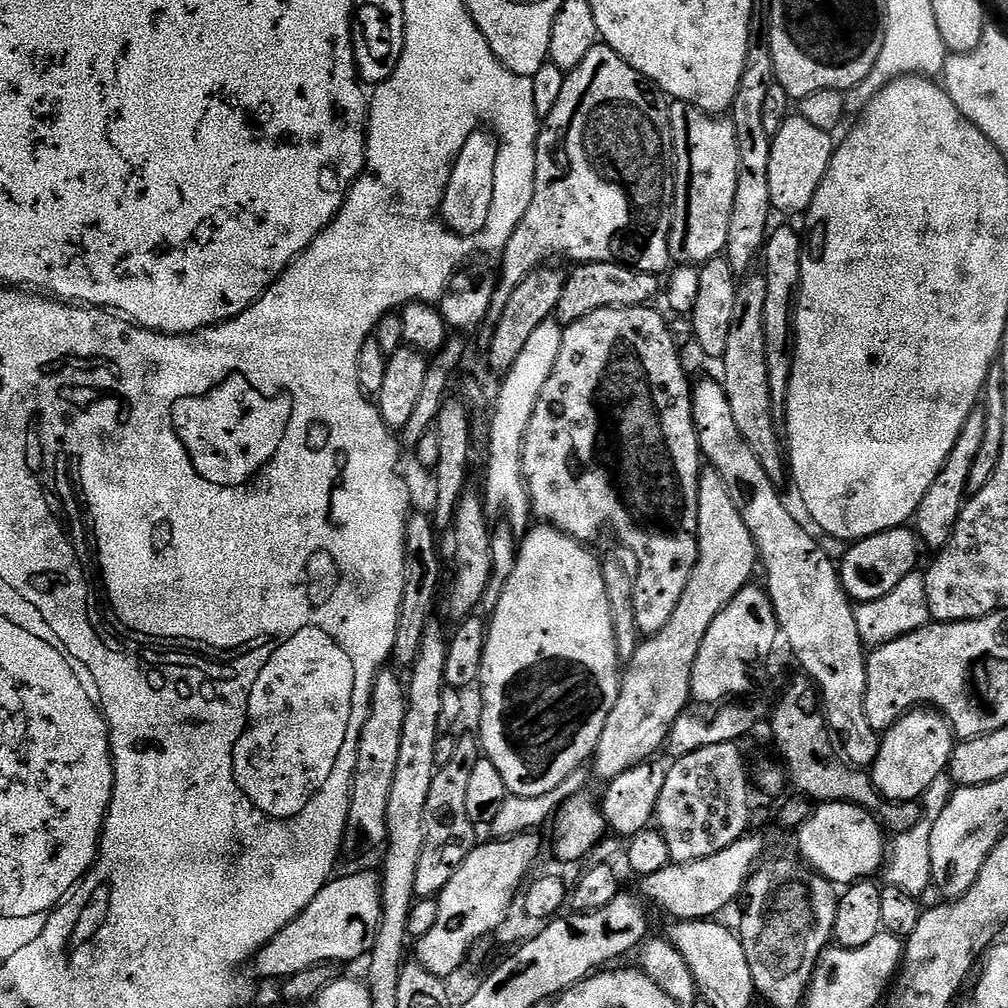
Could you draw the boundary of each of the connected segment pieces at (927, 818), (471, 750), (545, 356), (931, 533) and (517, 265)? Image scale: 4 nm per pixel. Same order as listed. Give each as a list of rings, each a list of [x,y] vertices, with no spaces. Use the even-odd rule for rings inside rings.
[[[948,773],[934,778],[934,782],[930,784],[921,797],[921,818],[918,825],[914,826],[913,830],[899,833],[893,839],[895,840],[893,844],[891,841],[886,858],[884,875],[886,874],[888,878],[886,879],[887,883],[918,898],[919,903],[925,909],[936,908],[940,904],[945,903],[946,900],[944,889],[940,887],[939,883],[933,882],[932,879],[932,867],[930,866],[930,831],[933,829],[934,822],[942,814],[942,810],[947,806],[953,791],[954,785]],[[928,886],[929,888],[926,889]],[[924,890],[925,892],[922,893]]]
[[[475,735],[460,736],[454,746],[450,763],[436,769],[434,782],[430,782],[430,794],[426,797],[426,842],[422,842],[422,858],[418,862],[418,874],[414,874],[414,890],[417,897],[436,898],[454,878],[454,870],[462,866],[466,854],[478,843],[477,825],[472,823],[466,811],[466,793],[474,766],[482,758],[479,739]]]
[[[555,319],[542,322],[538,330],[526,342],[518,362],[503,377],[504,385],[496,396],[496,413],[492,416],[492,500],[490,496],[490,508],[493,513],[504,511],[508,515],[507,523],[513,529],[527,529],[528,520],[532,516],[532,500],[528,496],[528,484],[524,480],[522,470],[522,450],[524,449],[524,435],[526,426],[530,426],[530,418],[534,414],[534,406],[538,406],[538,394],[542,394],[542,386],[546,386],[546,378],[550,378],[550,370],[554,370],[554,362],[558,362],[558,350],[562,346],[562,328]]]
[[[977,406],[970,418],[966,418],[966,426],[962,426],[962,434],[958,434],[958,442],[954,442],[954,450],[946,458],[942,470],[938,470],[938,478],[930,482],[930,490],[922,498],[914,517],[914,531],[925,545],[932,550],[939,550],[948,543],[952,531],[964,509],[966,497],[969,495],[968,482],[970,470],[974,466],[974,458],[978,458],[978,449],[982,446],[982,438],[986,438],[986,413],[983,407]]]
[[[598,46],[582,58],[578,67],[565,75],[565,86],[562,94],[555,102],[553,110],[542,120],[536,138],[536,185],[534,186],[534,198],[530,202],[530,210],[518,222],[514,234],[510,234],[510,242],[506,242],[503,252],[498,257],[498,286],[494,290],[494,300],[490,302],[490,312],[487,323],[495,326],[498,318],[502,318],[502,310],[506,310],[506,302],[510,302],[510,294],[535,268],[547,265],[555,256],[565,256],[572,260],[573,265],[593,264],[594,262],[610,262],[611,264],[624,264],[627,268],[634,268],[637,272],[654,272],[664,274],[669,271],[672,259],[668,249],[670,238],[670,226],[672,225],[672,207],[674,206],[674,194],[676,193],[676,174],[674,171],[674,157],[672,154],[672,127],[668,117],[669,101],[663,92],[657,90],[647,78],[638,74],[634,66],[630,66],[613,48]]]

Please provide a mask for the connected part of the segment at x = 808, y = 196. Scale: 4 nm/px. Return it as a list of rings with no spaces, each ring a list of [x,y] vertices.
[[[799,114],[789,115],[782,130],[778,130],[778,134],[772,137],[770,202],[777,213],[785,212],[788,216],[796,216],[799,212],[800,215],[807,213],[832,161],[834,151],[832,139],[829,133],[810,126],[810,122],[806,122],[806,118],[802,118]]]

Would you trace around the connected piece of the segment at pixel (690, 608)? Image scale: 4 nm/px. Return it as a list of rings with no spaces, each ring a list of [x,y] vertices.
[[[711,470],[701,471],[698,482],[698,530],[700,553],[696,559],[694,570],[690,574],[690,582],[686,582],[686,590],[682,590],[682,598],[678,598],[678,610],[674,610],[670,622],[662,626],[658,634],[647,637],[638,646],[634,658],[627,661],[626,671],[620,682],[618,702],[614,702],[614,710],[610,710],[610,718],[606,718],[606,726],[602,726],[602,738],[596,747],[594,772],[597,777],[611,778],[630,770],[636,764],[653,759],[656,751],[663,749],[668,742],[668,735],[678,722],[678,718],[689,707],[692,694],[692,671],[694,658],[698,658],[698,650],[702,646],[702,638],[706,638],[706,630],[710,630],[710,622],[722,614],[722,610],[732,601],[734,594],[749,587],[752,571],[758,568],[756,543],[746,530],[746,522],[742,522],[742,514],[738,514],[738,506],[734,506],[734,498],[730,498],[730,490],[722,482],[718,473]]]

